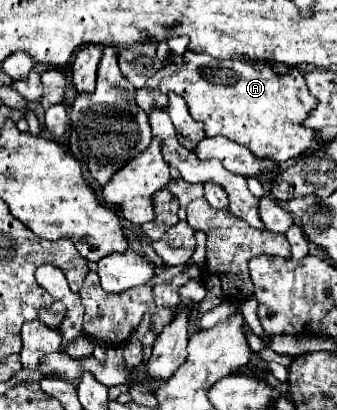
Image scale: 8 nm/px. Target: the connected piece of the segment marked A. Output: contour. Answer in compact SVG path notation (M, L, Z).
M186 50L182 56L168 54L170 62L164 64L144 88L134 92L136 104L150 116L152 110L168 110L168 92L176 92L186 100L188 112L194 120L204 124L206 136L226 136L228 140L246 146L258 158L274 158L278 164L284 164L290 158L296 158L304 150L312 148L316 142L316 130L304 128L302 120L316 108L318 100L308 92L300 72L290 72L284 78L278 78L270 66L254 66L250 60L214 60L206 54L196 54Z

